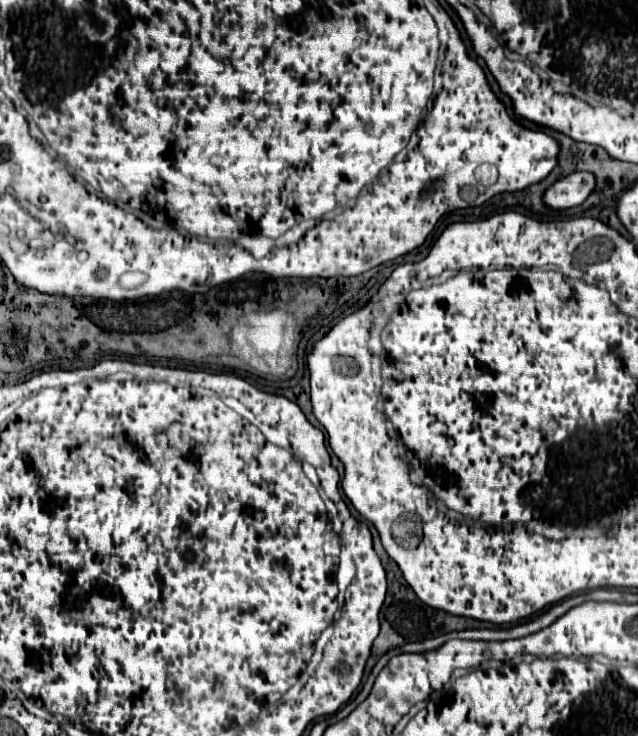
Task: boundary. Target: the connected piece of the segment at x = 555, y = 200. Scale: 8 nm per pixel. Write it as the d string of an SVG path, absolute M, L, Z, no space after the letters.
M570 173L568 177L558 179L554 185L550 185L542 197L544 205L548 209L570 209L580 205L592 191L594 191L596 179L590 173Z

